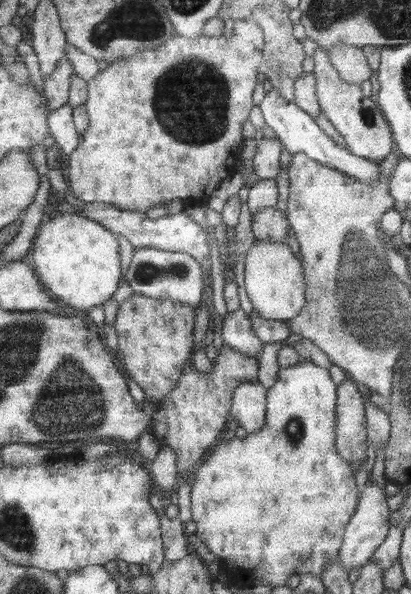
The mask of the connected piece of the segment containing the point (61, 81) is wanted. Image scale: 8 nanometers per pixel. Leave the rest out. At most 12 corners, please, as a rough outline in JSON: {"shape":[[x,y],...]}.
{"shape":[[61,59],[45,80],[50,108],[70,104],[76,66]]}

